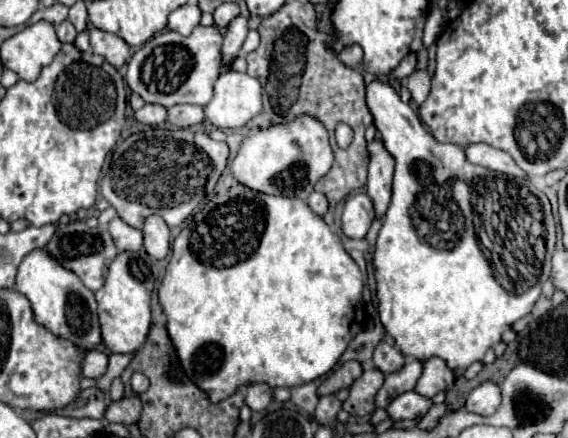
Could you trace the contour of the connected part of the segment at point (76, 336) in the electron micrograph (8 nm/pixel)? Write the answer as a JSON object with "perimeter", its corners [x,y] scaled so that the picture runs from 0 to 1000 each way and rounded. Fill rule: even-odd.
{"perimeter":[[[81,564],[56,573],[35,600],[28,628],[28,660],[53,683],[63,733],[81,751],[88,751],[92,760],[99,760],[102,769],[123,774],[151,797],[165,797],[180,779],[165,669],[155,664],[148,646],[141,646],[137,628],[127,628],[127,619],[106,610],[106,600],[99,600],[99,591],[85,582]]]}

